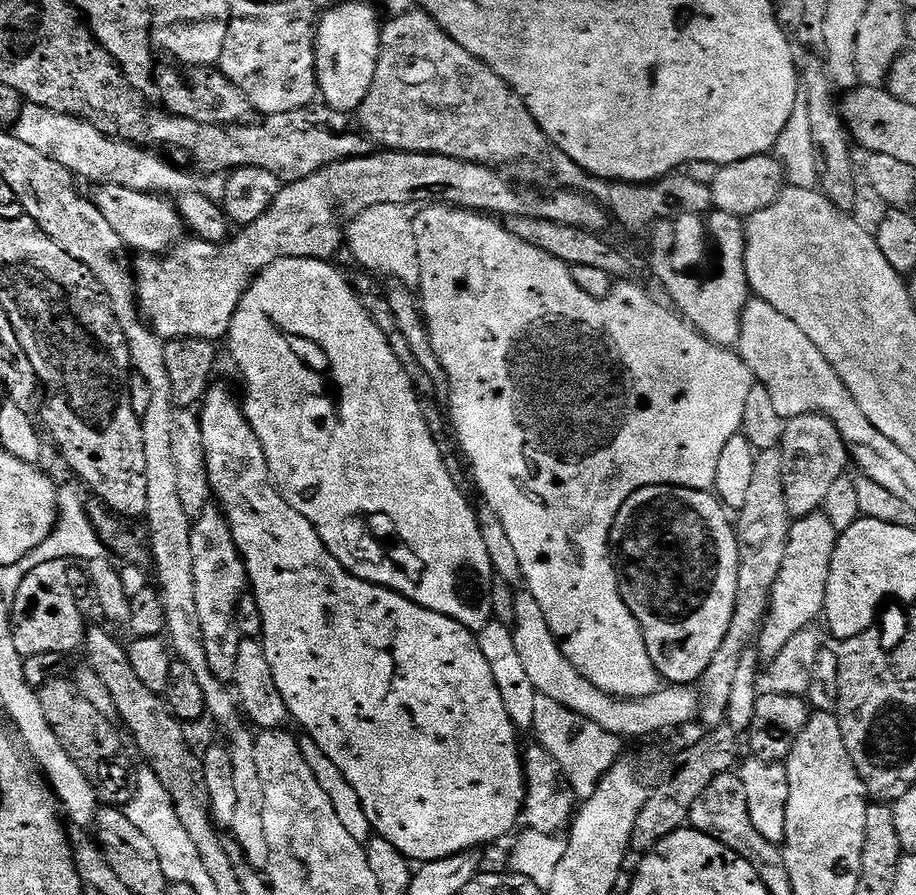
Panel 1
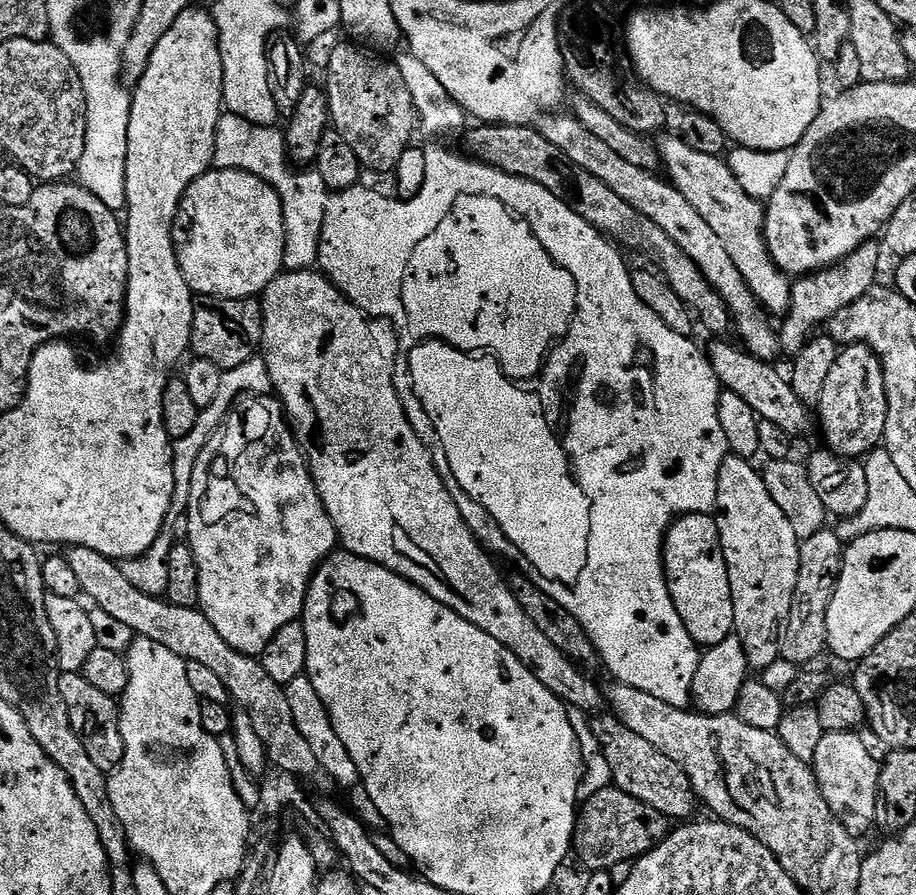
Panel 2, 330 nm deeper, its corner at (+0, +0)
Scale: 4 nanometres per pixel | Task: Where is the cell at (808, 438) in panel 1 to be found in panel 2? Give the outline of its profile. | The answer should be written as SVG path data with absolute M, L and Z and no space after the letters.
M849 344L839 353L827 375L826 386L823 387L822 398L818 407L818 428L824 431L824 440L829 449L841 458L863 458L883 441L886 430L886 414L888 399L884 385L884 371L880 360L865 344Z

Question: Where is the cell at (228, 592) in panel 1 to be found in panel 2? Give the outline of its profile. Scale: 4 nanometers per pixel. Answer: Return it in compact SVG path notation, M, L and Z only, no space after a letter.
M275 395L240 397L235 406L232 407L232 411L224 419L223 428L214 434L214 438L210 438L206 450L202 450L202 458L198 458L198 466L194 466L194 482L192 483L192 493L188 503L186 523L188 523L186 543L194 550L194 558L198 562L198 570L200 571L199 610L204 612L206 618L214 624L214 629L218 630L222 638L234 650L240 651L244 655L259 657L284 626L299 621L303 617L304 603L306 602L308 587L312 582L312 576L315 575L317 568L338 548L338 537L334 522L318 494L316 483L310 474L300 444L295 438L292 425L288 423L288 418L284 415L284 405Z

